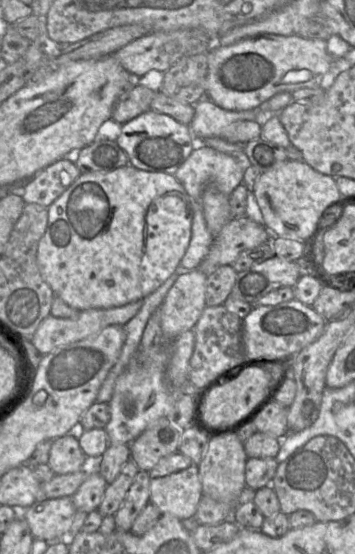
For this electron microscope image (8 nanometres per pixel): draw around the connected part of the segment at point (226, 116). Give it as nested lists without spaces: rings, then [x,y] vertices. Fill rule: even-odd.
[[[208,97],[199,100],[195,105],[195,116],[190,124],[197,141],[221,137],[223,130],[233,122],[254,120],[258,123],[265,119],[262,107],[245,111],[231,111],[218,106]]]

